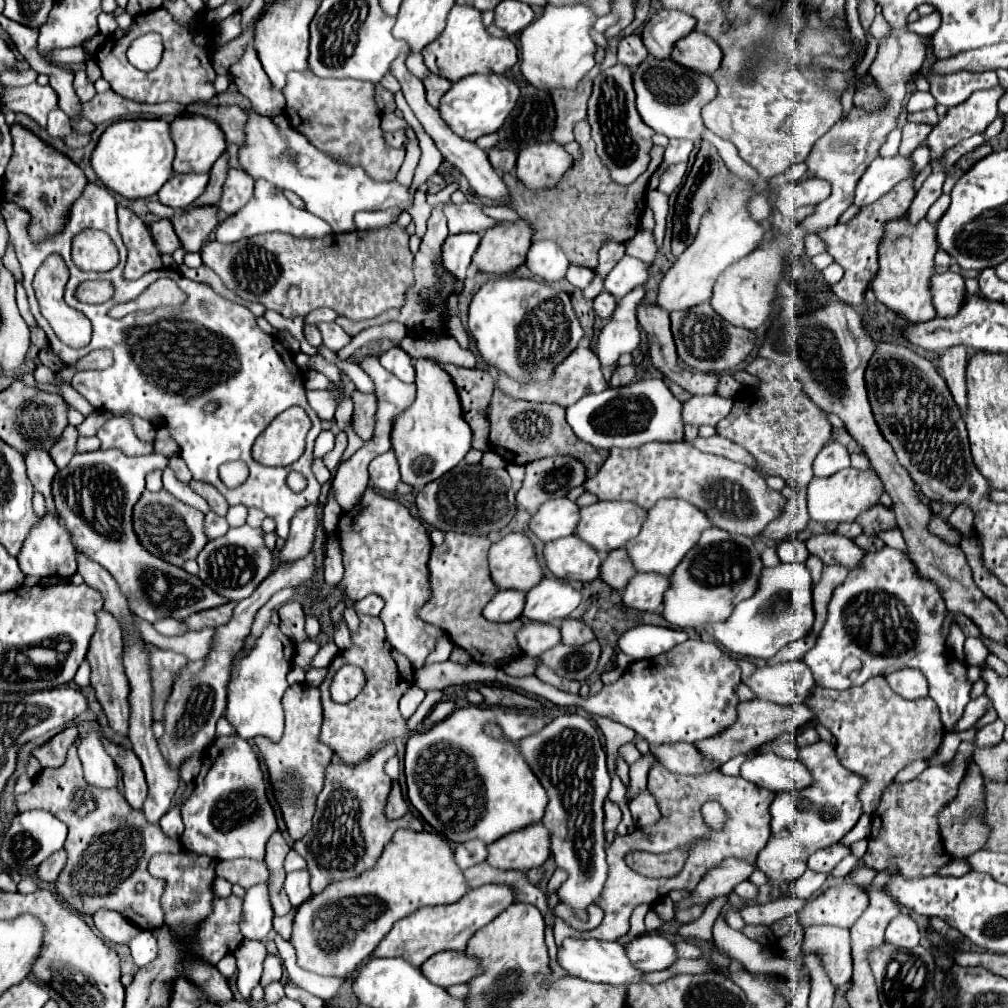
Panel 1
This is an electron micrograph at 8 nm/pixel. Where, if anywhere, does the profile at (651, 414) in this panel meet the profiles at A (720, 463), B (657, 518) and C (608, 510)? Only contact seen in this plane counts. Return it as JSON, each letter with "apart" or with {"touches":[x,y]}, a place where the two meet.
{"A":{"touches":[646,443]},"B":"apart","C":"apart"}

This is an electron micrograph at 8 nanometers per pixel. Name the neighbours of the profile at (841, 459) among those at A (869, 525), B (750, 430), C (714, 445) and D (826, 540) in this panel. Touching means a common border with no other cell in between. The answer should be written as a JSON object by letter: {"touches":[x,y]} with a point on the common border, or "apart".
{"A":"apart","B":{"touches":[817,455]},"C":"apart","D":"apart"}

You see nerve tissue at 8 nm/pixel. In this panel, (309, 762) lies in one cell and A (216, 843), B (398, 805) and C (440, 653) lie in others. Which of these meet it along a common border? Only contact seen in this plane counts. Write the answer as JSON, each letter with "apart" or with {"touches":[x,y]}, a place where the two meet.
{"A":{"touches":[255,748]},"B":"apart","C":"apart"}

